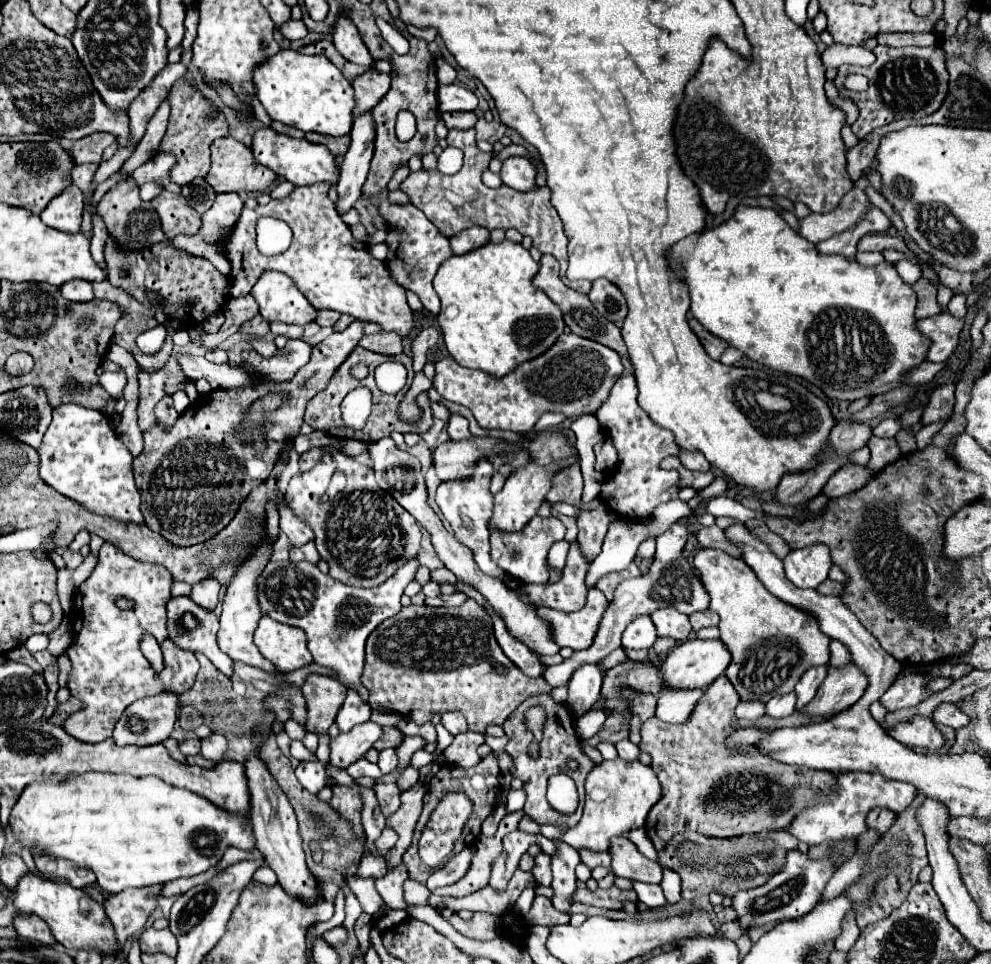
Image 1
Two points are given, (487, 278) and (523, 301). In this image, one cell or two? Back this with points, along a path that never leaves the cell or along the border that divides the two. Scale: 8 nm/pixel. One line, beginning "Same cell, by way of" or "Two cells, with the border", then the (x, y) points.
Same cell, by way of (500, 292)

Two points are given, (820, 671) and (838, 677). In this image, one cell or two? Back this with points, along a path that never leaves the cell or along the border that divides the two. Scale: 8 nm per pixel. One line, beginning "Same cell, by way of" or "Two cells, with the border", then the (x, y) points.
Two cells, with the border (797, 710), (805, 707), (813, 700), (819, 686), (825, 681), (830, 666)

